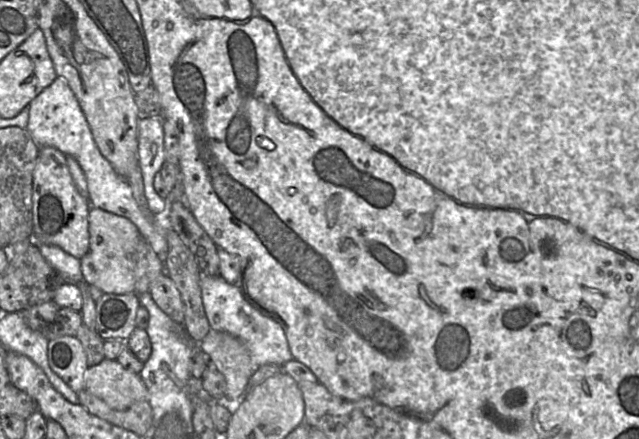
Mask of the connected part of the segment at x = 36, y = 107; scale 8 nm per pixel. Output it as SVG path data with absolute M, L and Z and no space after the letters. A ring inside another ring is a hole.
M56 77L48 87L31 100L28 109L29 118L26 130L30 133L34 143L38 147L54 147L66 156L74 157L80 165L86 178L91 207L97 207L129 219L137 227L141 237L160 257L164 258L165 262L168 250L166 234L171 227L162 216L156 216L149 210L147 202L146 207L141 207L137 203L127 180L119 176L101 155L84 113L67 81L62 77Z

